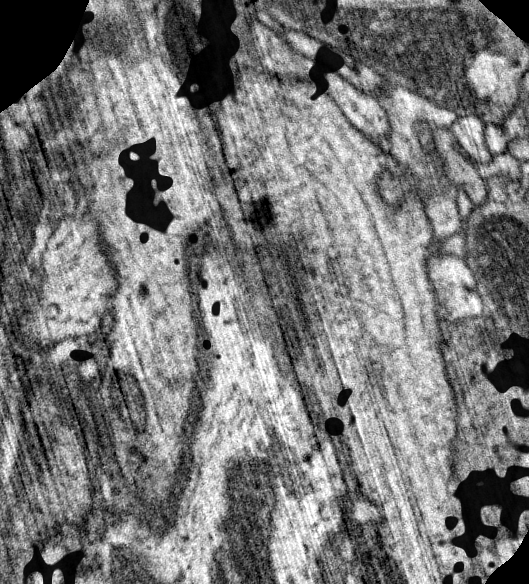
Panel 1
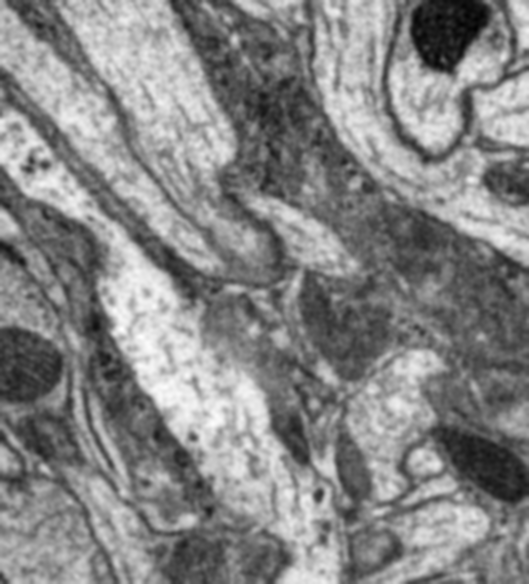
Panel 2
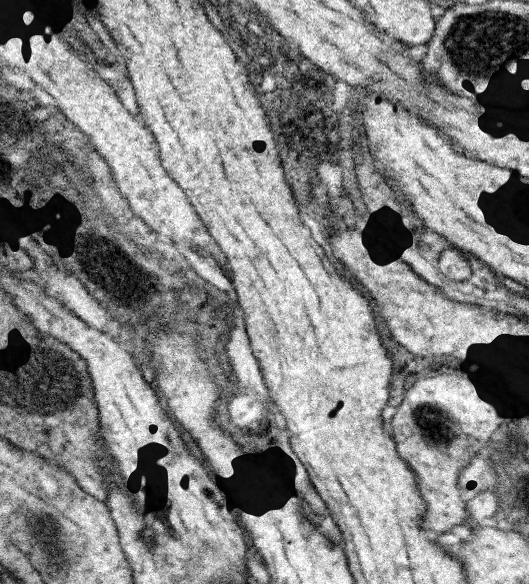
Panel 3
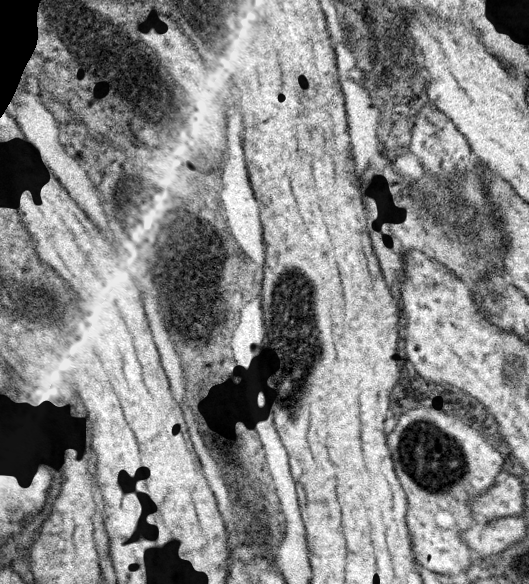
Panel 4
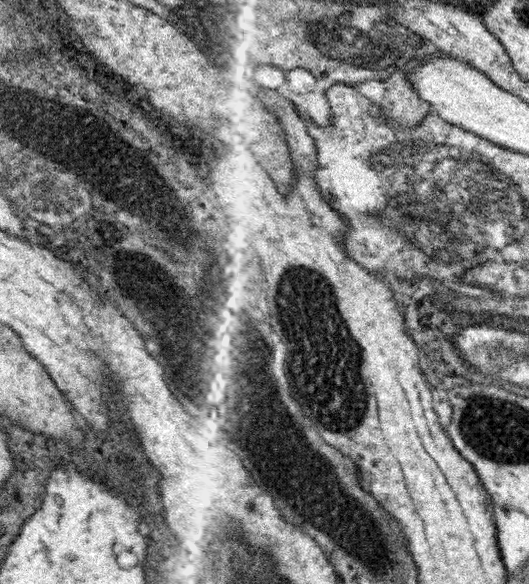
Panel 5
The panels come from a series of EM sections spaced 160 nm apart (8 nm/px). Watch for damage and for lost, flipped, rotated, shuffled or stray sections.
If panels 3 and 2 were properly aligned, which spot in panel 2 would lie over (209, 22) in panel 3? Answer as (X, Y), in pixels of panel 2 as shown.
(168, 2)

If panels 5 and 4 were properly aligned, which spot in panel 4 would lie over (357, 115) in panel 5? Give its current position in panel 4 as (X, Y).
(395, 124)

